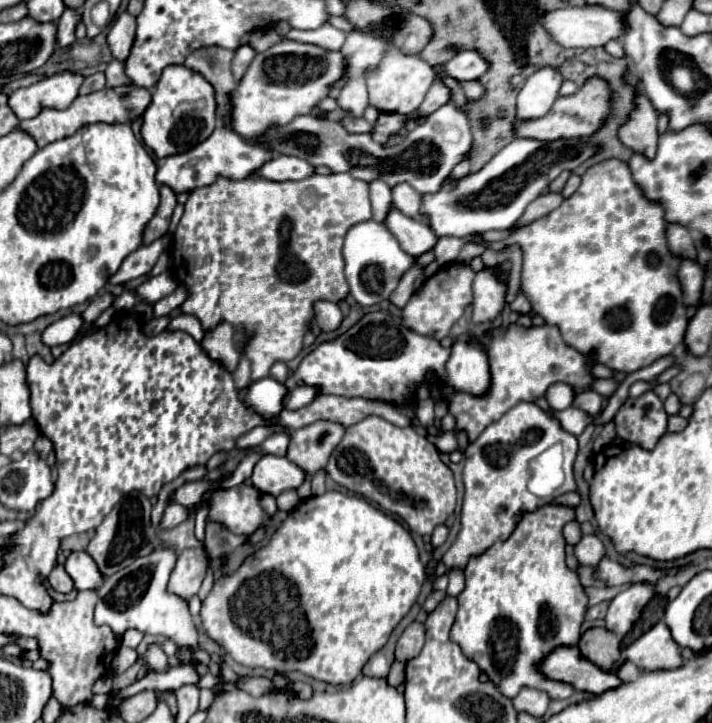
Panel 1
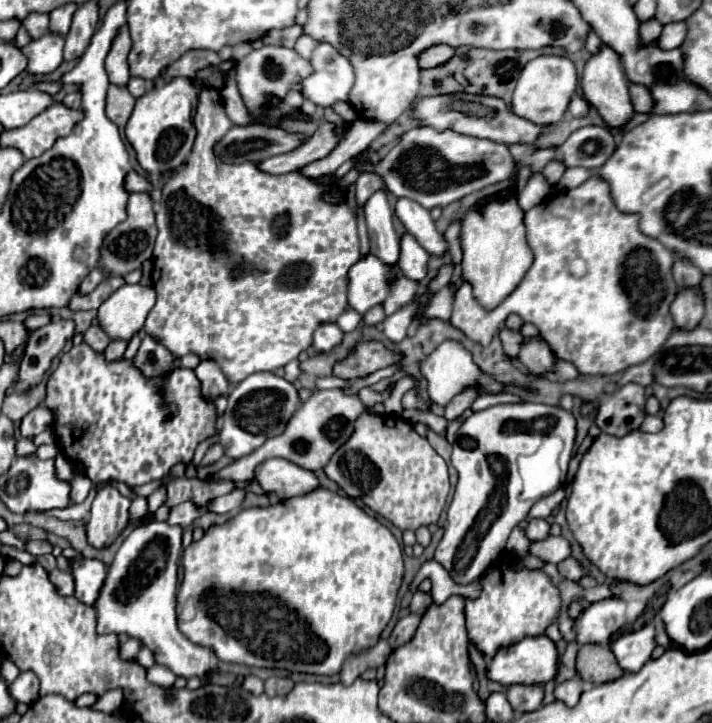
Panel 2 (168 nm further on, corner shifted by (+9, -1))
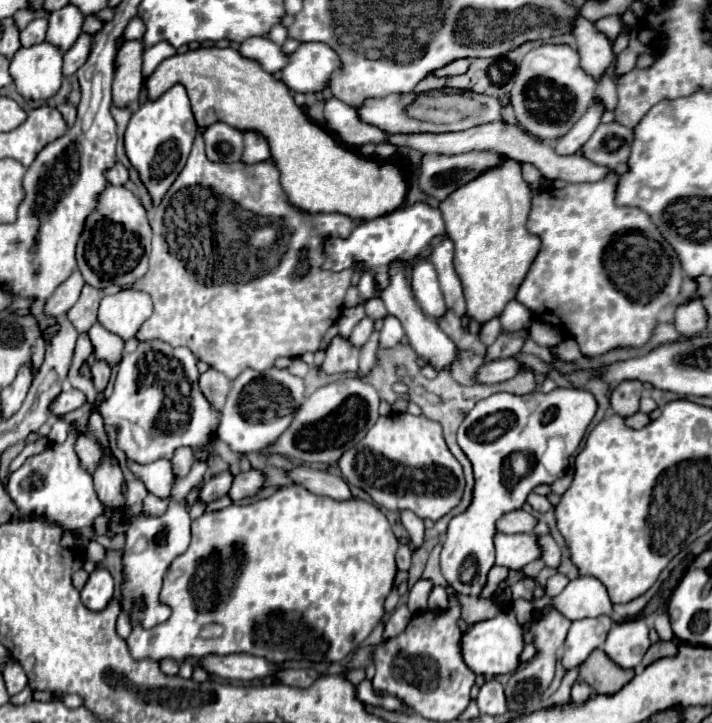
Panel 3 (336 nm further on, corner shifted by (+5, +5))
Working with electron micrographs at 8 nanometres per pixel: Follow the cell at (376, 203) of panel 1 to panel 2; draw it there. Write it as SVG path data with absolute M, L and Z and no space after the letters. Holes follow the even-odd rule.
M378 190L370 196L364 206L368 234L370 234L370 252L390 268L398 266L400 242L392 224L392 210L386 202L386 194Z

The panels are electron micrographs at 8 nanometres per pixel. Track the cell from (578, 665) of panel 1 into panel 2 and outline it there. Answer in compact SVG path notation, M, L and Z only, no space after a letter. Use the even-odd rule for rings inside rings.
M526 636L522 638L520 642L516 644L510 644L510 646L504 646L504 648L498 648L498 652L486 662L486 678L488 680L494 680L494 682L500 682L504 686L510 686L510 684L520 684L520 682L548 682L548 680L554 680L558 676L558 658L556 658L556 648L554 648L554 642L548 640L546 636Z

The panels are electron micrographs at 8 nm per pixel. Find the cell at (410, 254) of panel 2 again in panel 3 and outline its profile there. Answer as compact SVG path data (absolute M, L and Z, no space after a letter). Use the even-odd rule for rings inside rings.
M420 258L414 264L414 268L410 272L410 280L412 280L412 290L418 298L418 304L424 310L424 314L428 314L430 318L442 316L446 310L446 304L444 304L442 290L438 284L438 274L428 258Z

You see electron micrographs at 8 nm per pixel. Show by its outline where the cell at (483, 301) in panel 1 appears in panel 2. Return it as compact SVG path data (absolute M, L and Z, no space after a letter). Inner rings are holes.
M590 176L590 178L588 178L584 184L580 184L578 188L572 188L572 190L566 190L566 192L558 192L556 196L546 198L544 202L540 202L538 206L534 206L532 210L528 210L528 212L526 212L526 218L524 218L524 224L526 224L526 240L528 240L528 246L530 246L532 252L534 252L534 264L530 266L530 270L526 272L526 276L522 278L522 282L518 284L518 288L516 288L496 310L486 312L486 310L472 298L472 290L470 290L468 282L464 282L462 288L460 288L460 290L456 292L456 296L454 296L454 306L452 306L452 318L450 318L450 322L452 322L458 330L462 330L470 340L480 342L482 346L488 346L490 340L492 340L492 336L498 334L503 327L506 316L508 316L508 314L518 314L524 322L534 324L534 326L538 328L542 340L546 340L548 346L552 348L552 352L556 352L556 356L560 356L562 360L572 362L572 364L578 368L580 374L616 374L616 372L626 370L626 368L632 366L632 364L642 364L642 362L646 362L646 360L666 342L666 338L670 336L670 332L672 332L672 328L674 328L674 322L672 322L672 318L670 318L670 304L672 304L672 300L676 298L678 288L676 288L674 278L672 278L674 254L672 254L666 246L662 246L656 238L644 236L644 234L640 232L640 228L638 228L638 220L640 220L638 214L624 214L624 212L620 212L620 210L614 206L608 184L606 184L602 178L598 178L598 176ZM576 258L580 258L580 260L584 262L584 266L586 266L586 270L584 270L584 274L582 274L580 278L576 278L576 276L570 272L570 262L576 260Z

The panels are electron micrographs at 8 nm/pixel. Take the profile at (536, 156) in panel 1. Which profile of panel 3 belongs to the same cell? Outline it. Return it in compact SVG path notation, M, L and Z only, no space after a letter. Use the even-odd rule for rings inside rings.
M616 122L600 124L596 132L590 136L590 140L584 144L582 154L594 164L602 164L616 172L622 172L626 170L630 144L632 144L630 128Z

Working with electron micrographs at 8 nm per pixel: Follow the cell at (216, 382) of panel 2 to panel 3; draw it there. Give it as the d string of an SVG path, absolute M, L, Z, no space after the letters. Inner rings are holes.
M208 368L204 374L200 374L200 390L206 396L206 400L212 404L212 408L222 410L224 400L228 396L228 388L230 380L222 372Z

